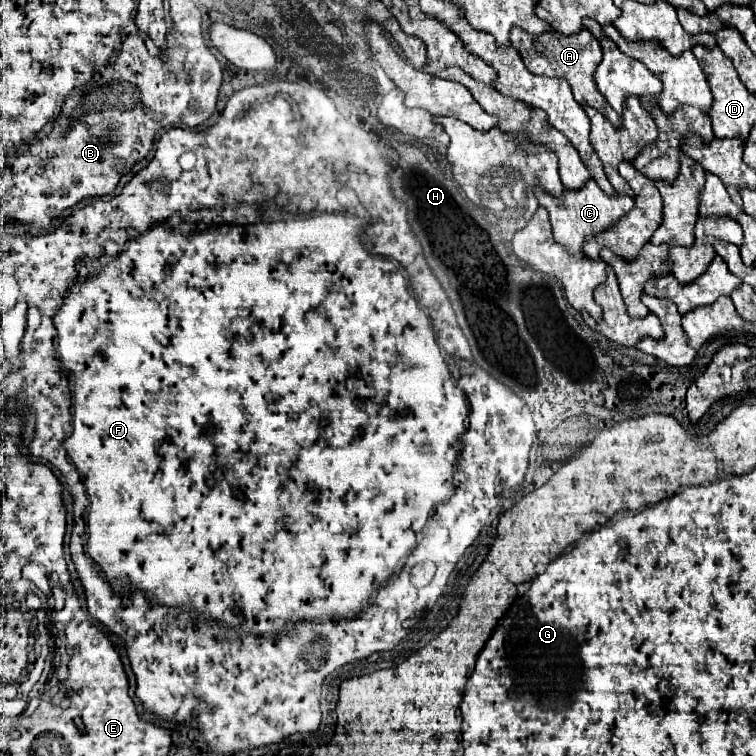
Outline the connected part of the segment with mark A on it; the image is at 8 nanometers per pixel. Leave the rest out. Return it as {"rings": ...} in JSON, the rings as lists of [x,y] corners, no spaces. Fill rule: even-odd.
{"rings":[[[514,28],[510,34],[510,42],[512,46],[520,52],[526,68],[532,74],[538,76],[550,76],[550,78],[564,78],[570,88],[572,94],[576,98],[578,104],[582,106],[590,106],[596,108],[598,112],[602,112],[614,126],[622,126],[620,116],[610,108],[610,104],[606,104],[606,98],[598,92],[596,82],[594,82],[594,72],[598,68],[598,64],[602,62],[602,48],[598,44],[598,40],[584,28],[582,32],[578,32],[576,36],[562,36],[562,34],[544,34],[538,40],[532,40],[526,32],[522,32],[520,28]]]}

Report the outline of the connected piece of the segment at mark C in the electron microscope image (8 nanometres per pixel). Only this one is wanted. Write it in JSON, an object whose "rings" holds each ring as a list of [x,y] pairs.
{"rings":[[[590,180],[580,192],[564,190],[564,202],[558,202],[556,198],[542,192],[540,188],[536,194],[536,200],[550,214],[554,240],[560,246],[566,246],[566,252],[570,252],[570,254],[582,254],[584,240],[588,234],[602,234],[604,230],[610,230],[622,216],[626,216],[634,208],[634,200],[630,196],[620,196],[620,194],[608,196],[598,188],[598,184],[594,180]]]}

